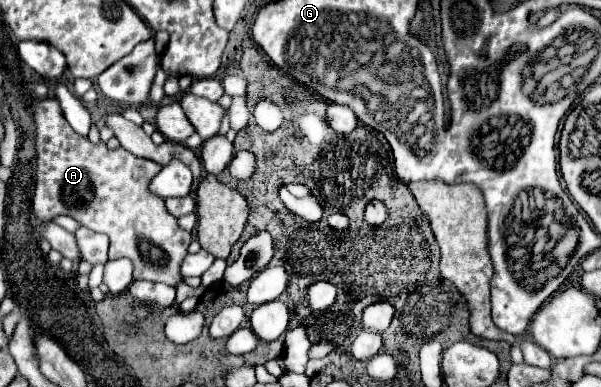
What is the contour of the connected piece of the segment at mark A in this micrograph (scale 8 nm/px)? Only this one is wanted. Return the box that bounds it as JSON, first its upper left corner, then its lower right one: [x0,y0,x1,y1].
[32,98,192,286]

